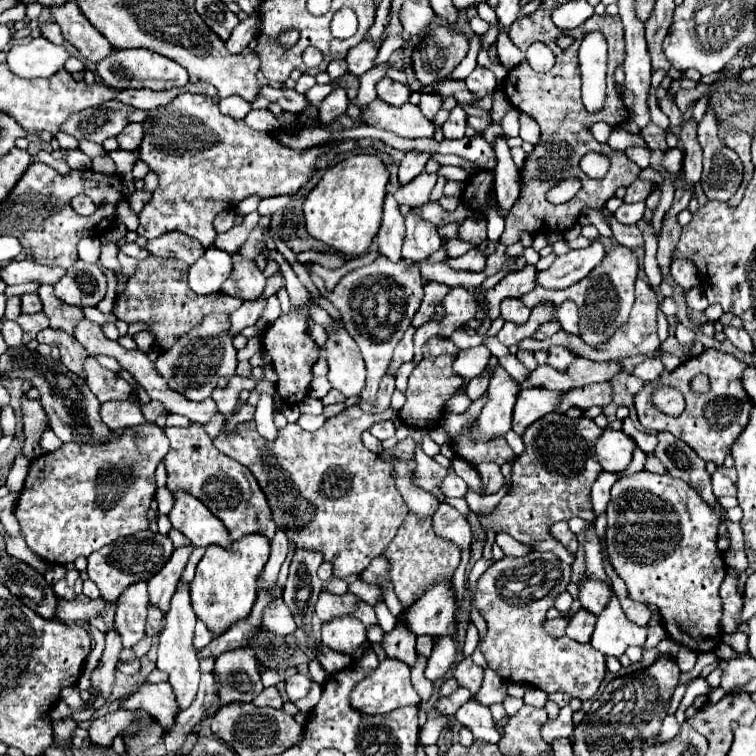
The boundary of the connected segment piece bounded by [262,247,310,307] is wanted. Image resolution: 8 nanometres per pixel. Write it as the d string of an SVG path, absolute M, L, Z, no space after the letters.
M265 247L262 254L268 255L279 262L280 273L284 275L286 289L288 289L288 295L290 295L290 303L292 303L294 307L302 307L302 305L308 301L310 293L308 293L308 289L300 283L300 279L296 277L296 273L294 273L292 265L290 265L290 263L288 263L284 256L278 251L270 250Z

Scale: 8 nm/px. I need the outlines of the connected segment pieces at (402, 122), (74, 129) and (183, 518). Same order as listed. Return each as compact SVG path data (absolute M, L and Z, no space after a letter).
M380 99L370 103L362 117L368 125L392 131L406 139L418 139L418 137L434 137L434 123L424 117L418 105L404 103L402 107L392 107Z
M110 99L100 107L90 107L80 113L74 113L62 123L62 131L74 135L76 139L102 143L108 137L116 137L130 123L128 115L132 111L134 107L118 103L118 99Z
M188 493L174 495L174 507L168 513L174 529L182 531L196 547L218 545L228 549L232 545L232 537L220 519L212 515L196 497Z

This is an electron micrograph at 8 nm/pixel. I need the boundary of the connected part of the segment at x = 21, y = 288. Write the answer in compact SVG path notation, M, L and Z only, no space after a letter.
M24 283L20 285L7 286L4 293L7 297L12 295L22 296L25 293L37 292L39 287L40 285L37 283Z

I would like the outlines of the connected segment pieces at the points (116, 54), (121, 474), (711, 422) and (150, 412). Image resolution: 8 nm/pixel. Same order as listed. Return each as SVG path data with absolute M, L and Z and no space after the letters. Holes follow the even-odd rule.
M128 49L128 51L112 51L108 59L96 63L96 75L102 79L106 87L112 89L152 89L152 91L166 91L174 87L184 87L188 83L188 73L176 61L156 55L144 49Z
M144 423L130 427L122 437L108 445L80 445L66 443L54 453L44 453L30 461L30 471L20 491L20 503L16 503L14 515L20 523L20 533L24 535L28 549L40 559L52 565L66 565L80 556L88 557L100 547L116 541L118 537L132 535L136 531L148 529L146 511L154 499L156 481L154 471L160 459L168 453L168 437L154 423Z
M706 349L702 355L688 359L676 371L658 377L656 381L648 383L636 395L634 405L636 405L638 419L640 419L642 427L644 429L654 429L654 431L670 431L672 435L676 435L682 441L686 441L704 461L714 461L716 465L722 465L726 455L732 449L732 443L740 437L740 431L744 431L744 427L748 425L748 419L750 419L752 401L748 399L748 395L746 395L746 391L742 387L742 373L744 373L744 369L746 369L744 361L736 359L730 353L718 351L718 349ZM698 373L706 373L710 377L710 391L704 393L704 395L696 395L696 393L690 391L690 381ZM666 383L672 383L672 387L678 389L684 395L686 407L684 407L684 411L680 415L662 413L650 401L654 389L664 387Z
M152 401L150 405L142 405L142 413L146 415L146 419L148 419L148 421L154 421L158 415L168 413L168 411L164 411L164 405L160 405L160 403Z

